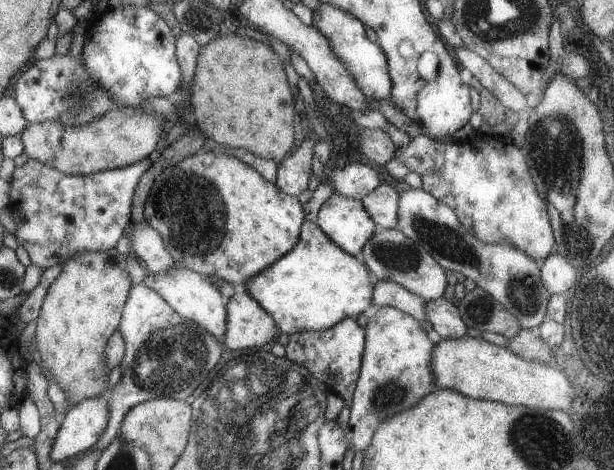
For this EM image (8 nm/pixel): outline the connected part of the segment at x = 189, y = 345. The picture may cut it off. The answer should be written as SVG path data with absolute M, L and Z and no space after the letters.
M134 284L123 307L122 320L118 332L124 340L124 355L118 365L120 380L106 396L110 417L99 442L86 452L102 450L117 435L123 418L142 402L165 397L190 402L194 397L204 394L212 379L223 367L220 358L226 350L222 341L212 338L207 331L194 322L184 319L172 310L171 304L144 284Z

